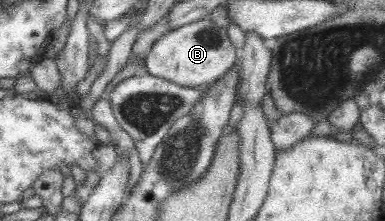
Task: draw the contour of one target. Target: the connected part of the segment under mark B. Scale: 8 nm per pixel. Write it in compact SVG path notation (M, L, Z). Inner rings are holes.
M206 17L165 33L153 45L144 64L148 74L163 77L182 87L198 88L222 80L230 69L238 65L239 60L240 50L230 41L228 29L219 27Z

